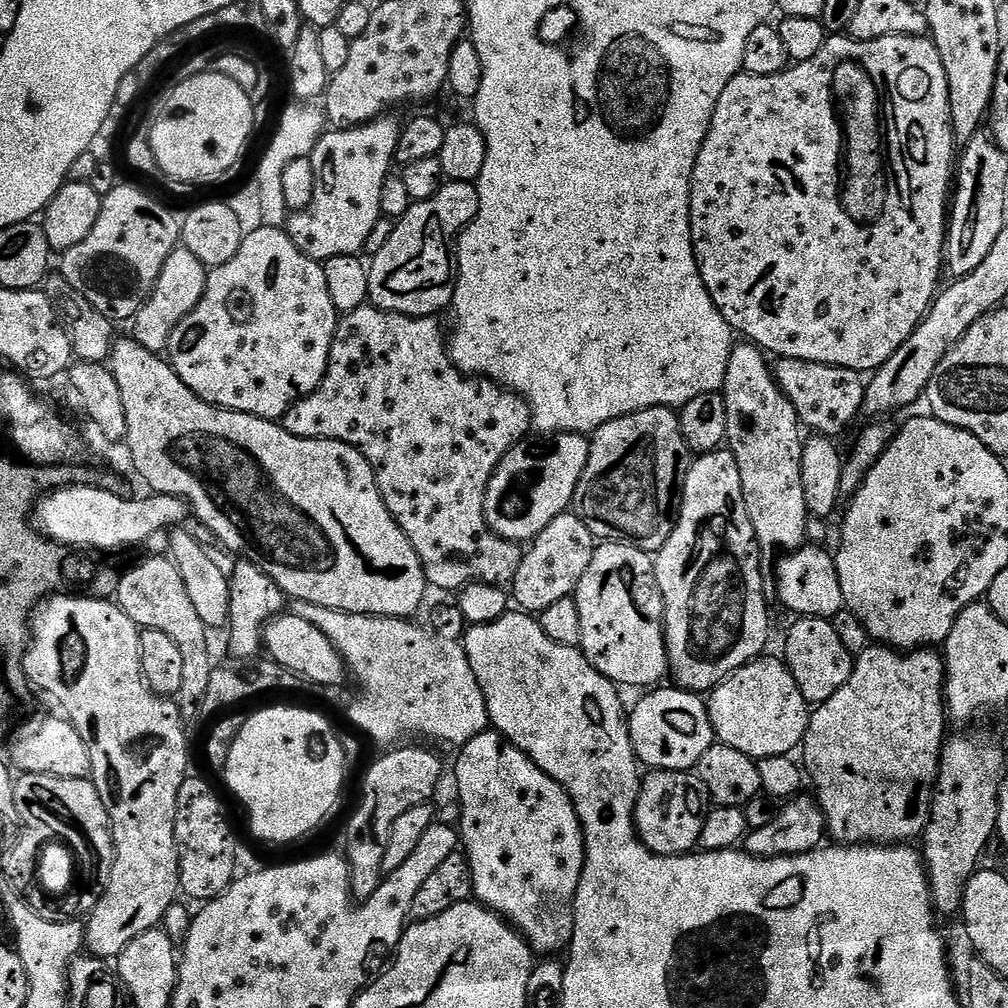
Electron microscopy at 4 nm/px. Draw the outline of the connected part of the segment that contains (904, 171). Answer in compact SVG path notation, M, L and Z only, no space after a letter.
M847 34L829 35L828 41L810 58L801 64L793 63L778 74L769 76L749 76L741 74L735 76L722 90L722 98L718 98L718 106L714 110L714 118L710 122L710 130L702 142L702 150L696 159L694 174L692 175L692 193L690 194L690 226L692 227L692 245L698 262L698 270L702 274L702 282L706 282L706 290L714 298L714 306L726 318L733 333L740 332L745 341L751 342L765 353L785 360L804 360L807 364L829 364L839 368L849 368L861 374L871 374L881 368L910 338L910 334L919 326L933 300L938 295L941 287L940 272L945 269L944 242L948 235L948 218L950 215L950 189L954 184L954 169L958 164L958 145L956 136L952 132L952 119L950 118L948 102L948 83L946 82L946 66L942 64L942 54L938 54L936 43L927 35L923 36L887 36L886 38L874 38L873 40L854 40Z

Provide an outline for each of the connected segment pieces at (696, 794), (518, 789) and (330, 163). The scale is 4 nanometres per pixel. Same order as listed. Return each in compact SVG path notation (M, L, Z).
M652 770L640 782L640 793L636 799L636 834L654 854L687 856L699 845L709 811L708 792L691 771Z
M489 730L470 738L470 742L463 744L459 752L460 757L456 760L456 791L454 791L462 810L458 836L462 841L463 855L468 858L468 869L472 872L473 897L484 907L491 908L493 912L503 916L527 940L533 953L563 953L572 942L574 914L576 913L576 891L580 885L582 870L584 869L584 831L580 829L580 819L576 813L576 807L573 806L572 800L564 792L562 785L554 782L554 778L546 775L525 752L518 750L518 746L514 746L506 737L501 736L495 730Z
M385 114L369 124L360 124L356 128L328 130L320 137L310 157L314 166L312 204L306 206L306 210L291 213L286 221L287 234L302 254L323 262L330 258L355 256L364 252L366 238L370 238L370 230L374 230L374 226L382 218L382 182L386 182L390 175L391 168L388 167L393 167L401 127L401 121L396 121L392 114Z

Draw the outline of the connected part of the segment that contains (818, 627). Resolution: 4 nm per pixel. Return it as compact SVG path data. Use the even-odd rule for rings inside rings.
M810 616L795 621L797 624L788 632L784 640L782 659L788 665L794 682L798 682L798 690L802 690L802 698L809 705L825 704L846 682L852 673L853 653L842 646L838 639L838 630L834 630L831 619Z

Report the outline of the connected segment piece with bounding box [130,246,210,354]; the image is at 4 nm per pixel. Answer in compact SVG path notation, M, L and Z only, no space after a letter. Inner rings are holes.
M177 246L166 258L166 266L162 266L162 274L158 274L158 282L152 287L148 300L138 310L138 314L130 322L131 339L137 340L146 350L160 354L167 349L170 334L174 334L174 326L186 318L202 302L202 294L206 290L209 269L195 254L183 246Z

